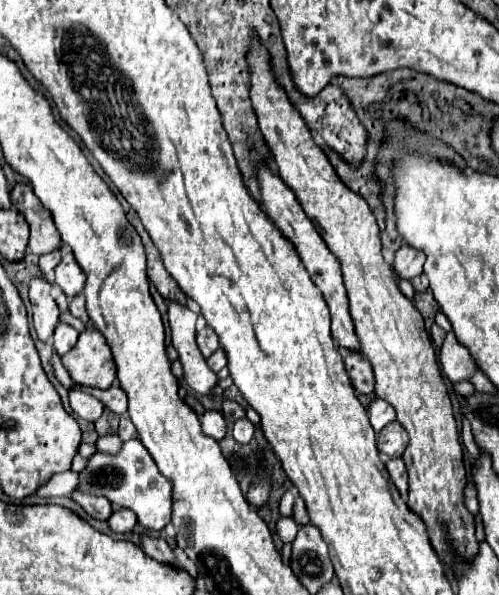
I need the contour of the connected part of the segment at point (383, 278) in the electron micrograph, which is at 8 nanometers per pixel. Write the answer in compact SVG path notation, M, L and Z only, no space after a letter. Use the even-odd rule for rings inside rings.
M256 35L248 49L248 67L250 101L258 117L258 127L278 167L280 179L294 191L304 213L314 223L328 249L340 261L356 337L360 341L362 355L374 369L374 393L394 407L396 421L408 431L410 441L402 455L410 475L408 507L426 523L432 547L446 567L450 567L450 549L456 549L466 559L474 557L478 551L474 517L464 507L462 499L466 485L462 445L458 439L452 403L438 371L436 355L424 329L422 315L410 303L410 299L402 295L392 277L392 265L388 265L382 257L378 225L368 209L368 203L340 181L324 151L310 137L306 121L288 101L284 89L276 85L276 73L272 73L272 65L268 65L268 51L264 45L260 45L260 37ZM442 523L448 525L448 531L442 531Z

